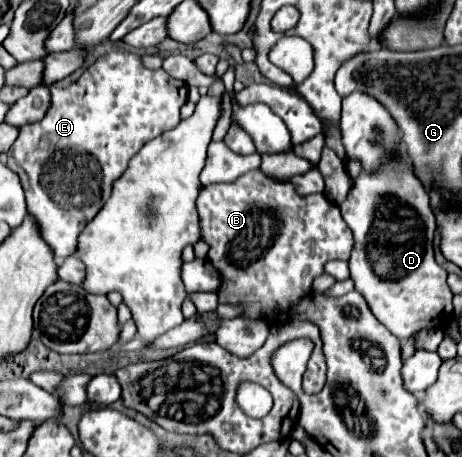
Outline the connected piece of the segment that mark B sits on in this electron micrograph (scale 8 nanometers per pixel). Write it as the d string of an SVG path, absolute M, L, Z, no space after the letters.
M260 168L258 172L246 172L244 176L240 176L236 182L230 182L230 184L210 184L210 186L204 186L198 194L198 200L196 200L196 206L198 206L198 212L200 212L200 226L202 226L202 240L208 242L210 246L210 252L208 252L208 260L214 264L214 268L222 274L222 288L218 292L218 298L220 298L220 304L246 304L246 312L244 316L266 316L266 318L274 318L274 320L286 320L288 318L288 310L300 300L304 298L306 294L310 294L312 290L312 280L316 276L320 276L324 272L324 264L328 260L334 260L334 258L350 258L350 252L352 252L352 246L354 246L354 238L352 238L352 232L350 228L344 224L342 220L342 214L340 214L340 208L332 202L328 202L328 198L324 194L314 194L314 196L298 196L294 184L290 180L276 180L272 176L266 176Z

